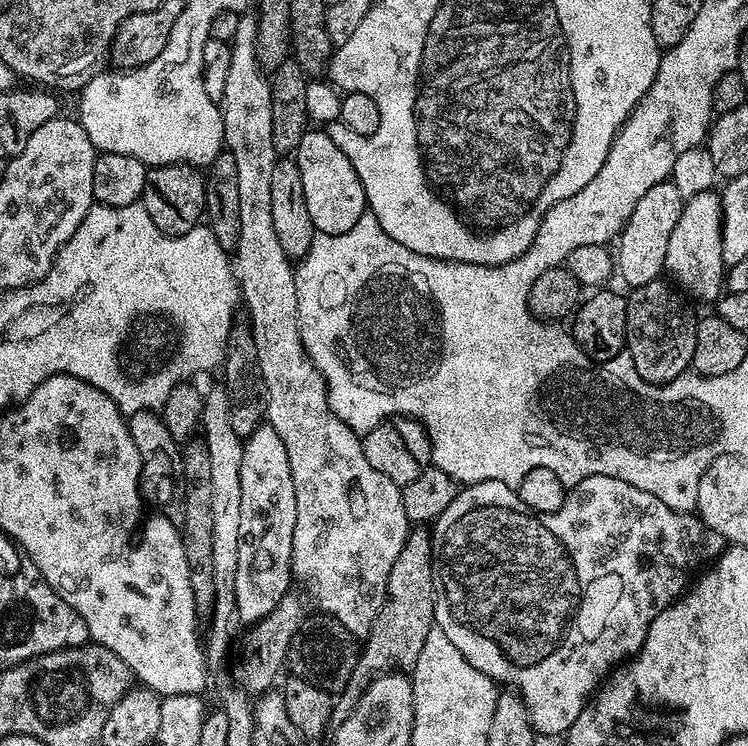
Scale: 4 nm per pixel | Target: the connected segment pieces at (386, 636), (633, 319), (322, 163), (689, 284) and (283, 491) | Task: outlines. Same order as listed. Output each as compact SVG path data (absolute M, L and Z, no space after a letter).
M416 526L409 531L406 542L402 546L402 554L398 554L398 558L394 558L394 566L390 566L386 598L374 618L372 629L363 637L362 647L359 649L356 665L346 695L343 697L345 709L350 710L356 705L356 700L363 694L366 685L377 676L389 670L410 670L416 665L418 654L422 654L422 645L426 642L426 634L430 634L435 619L436 598L432 591L432 537L427 527Z
M657 278L631 289L627 295L625 347L639 376L651 384L668 384L691 367L697 342L697 317L673 286Z
M309 130L298 142L294 159L302 174L302 191L306 193L306 210L310 210L313 229L322 234L346 234L362 218L368 199L344 149L331 142L324 130Z
M719 191L694 194L694 198L684 202L682 214L678 214L678 223L674 225L674 231L670 233L670 242L666 246L664 272L672 275L677 281L672 280L689 297L692 295L696 300L715 302L725 291L726 265L722 258L723 221Z
M267 422L261 424L252 431L243 441L244 449L242 450L241 462L241 517L239 519L238 529L238 566L237 574L234 577L234 598L236 599L235 615L239 623L244 626L257 624L270 610L274 610L282 602L282 598L289 595L291 584L294 584L292 574L292 547L294 546L294 521L298 518L298 498L294 498L294 474L290 474L290 458L286 458L286 446L282 438L278 438L278 430L274 430Z

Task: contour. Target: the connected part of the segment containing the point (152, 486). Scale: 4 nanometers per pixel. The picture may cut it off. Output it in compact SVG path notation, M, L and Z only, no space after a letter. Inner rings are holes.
M145 410L127 417L130 438L134 438L134 446L138 446L140 455L140 494L145 501L153 504L153 509L166 519L179 522L184 518L184 458L181 445L172 437L170 430L166 430L163 419L155 411Z

